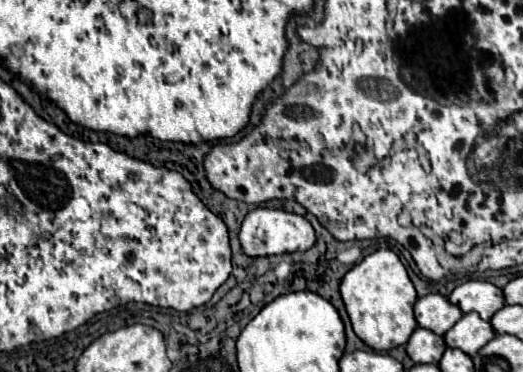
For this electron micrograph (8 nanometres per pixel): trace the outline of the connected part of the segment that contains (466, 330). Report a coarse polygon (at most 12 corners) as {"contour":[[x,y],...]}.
{"contour":[[477,312],[445,334],[449,348],[475,356],[495,330]]}

